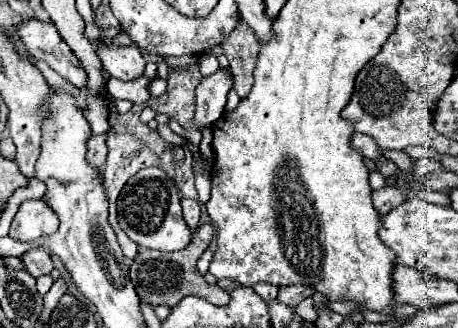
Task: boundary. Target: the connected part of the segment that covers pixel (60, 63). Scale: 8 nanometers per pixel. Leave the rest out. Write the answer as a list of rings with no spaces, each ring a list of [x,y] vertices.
[[[37,18],[23,20],[17,26],[17,34],[35,60],[47,62],[57,74],[67,78],[71,84],[85,88],[87,74],[79,66],[71,48],[65,46],[53,22],[41,22]]]

